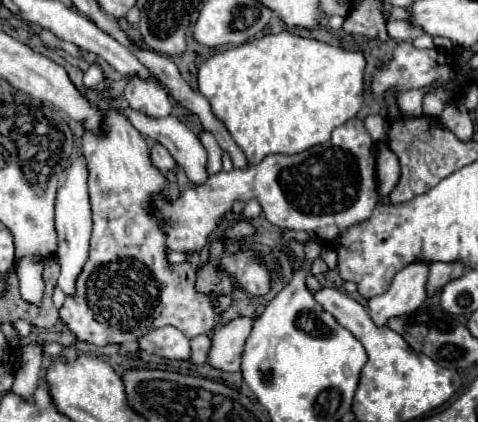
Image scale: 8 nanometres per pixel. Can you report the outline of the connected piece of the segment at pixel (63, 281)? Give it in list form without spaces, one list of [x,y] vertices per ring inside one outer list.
[[[81,156],[71,162],[71,166],[65,172],[65,182],[57,190],[55,230],[57,230],[57,260],[61,264],[61,276],[57,286],[65,292],[65,296],[75,296],[75,282],[89,258],[89,238],[91,238],[91,204],[87,190],[85,160]]]

